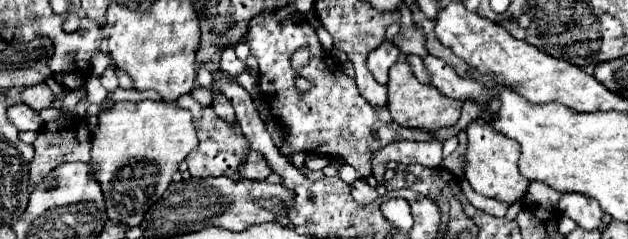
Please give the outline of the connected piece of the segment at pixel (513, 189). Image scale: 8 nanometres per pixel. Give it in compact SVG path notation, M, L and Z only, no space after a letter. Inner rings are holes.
M476 119L474 123L470 123L466 127L468 133L468 151L466 151L466 179L472 185L472 189L484 197L492 197L498 201L504 201L508 205L520 201L526 191L530 181L524 179L518 171L518 157L520 157L520 149L516 145L516 141L504 137L502 133L494 131L488 121L484 119Z

